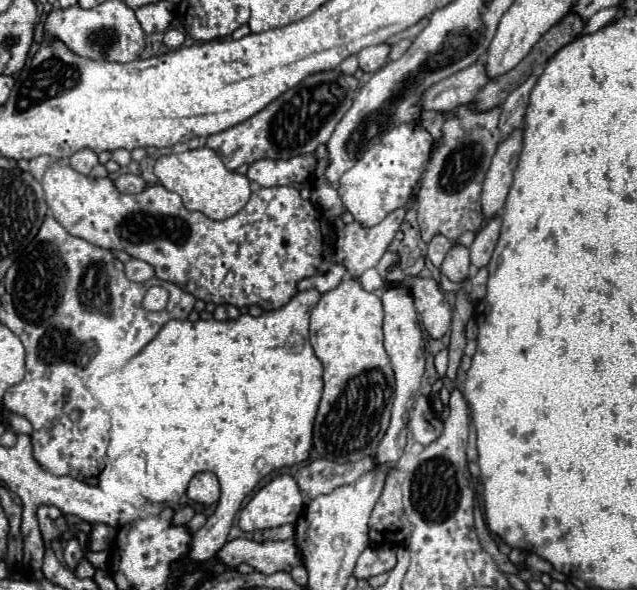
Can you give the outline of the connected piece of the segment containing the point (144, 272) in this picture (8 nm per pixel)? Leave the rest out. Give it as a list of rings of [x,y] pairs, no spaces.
[[[133,258],[133,260],[129,260],[125,264],[125,274],[127,274],[127,278],[131,282],[145,282],[145,280],[149,280],[149,278],[155,276],[155,270],[147,262]]]

